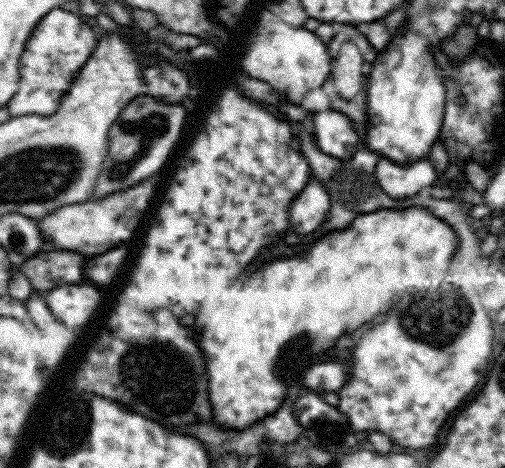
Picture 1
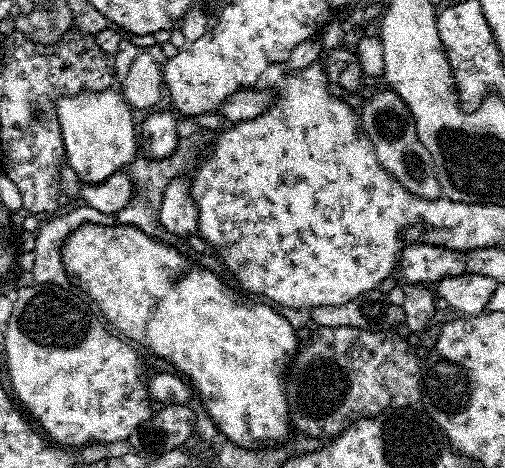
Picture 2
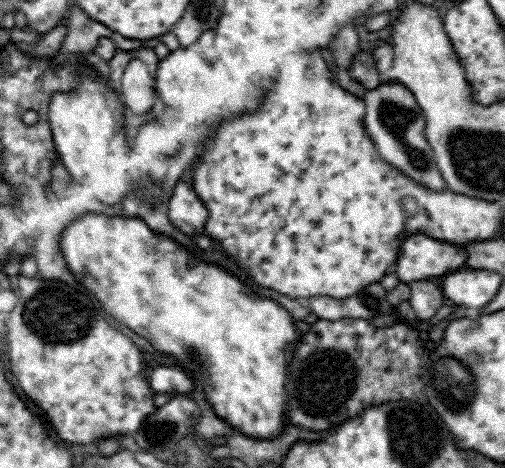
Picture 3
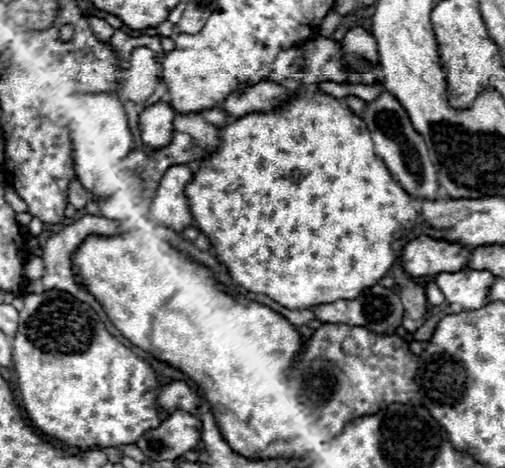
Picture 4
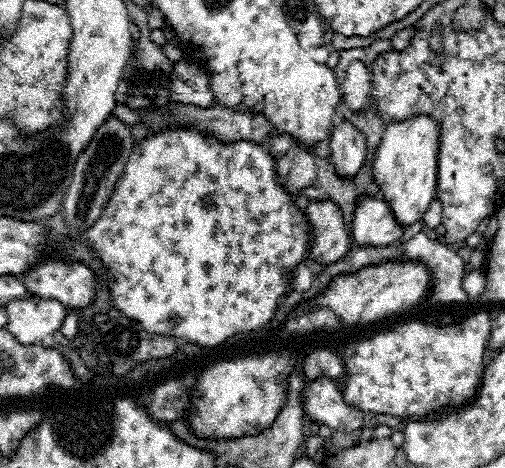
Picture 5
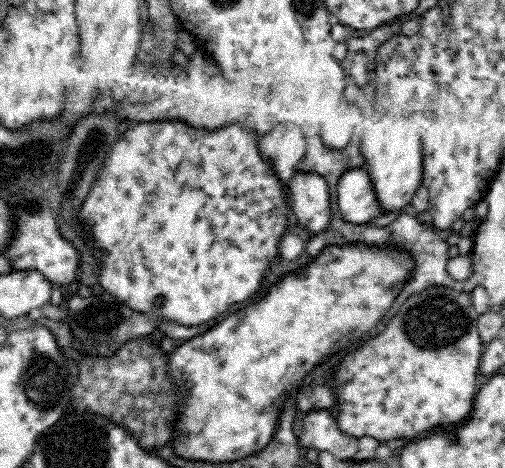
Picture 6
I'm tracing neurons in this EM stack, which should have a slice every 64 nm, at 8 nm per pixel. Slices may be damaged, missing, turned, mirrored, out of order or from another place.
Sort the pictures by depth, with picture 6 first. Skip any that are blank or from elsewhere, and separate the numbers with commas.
6, 5, 4, 2, 3, 1

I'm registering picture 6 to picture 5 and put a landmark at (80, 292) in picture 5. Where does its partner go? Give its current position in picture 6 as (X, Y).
(68, 269)

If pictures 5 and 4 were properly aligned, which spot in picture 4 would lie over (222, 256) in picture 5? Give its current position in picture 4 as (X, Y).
(281, 227)

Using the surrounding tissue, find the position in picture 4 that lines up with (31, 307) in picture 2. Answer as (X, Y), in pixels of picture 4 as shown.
(35, 313)

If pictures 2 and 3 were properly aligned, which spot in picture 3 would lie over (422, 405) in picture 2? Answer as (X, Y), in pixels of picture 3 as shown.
(428, 400)

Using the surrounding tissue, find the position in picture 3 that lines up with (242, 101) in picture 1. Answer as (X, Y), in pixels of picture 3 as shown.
(246, 109)

